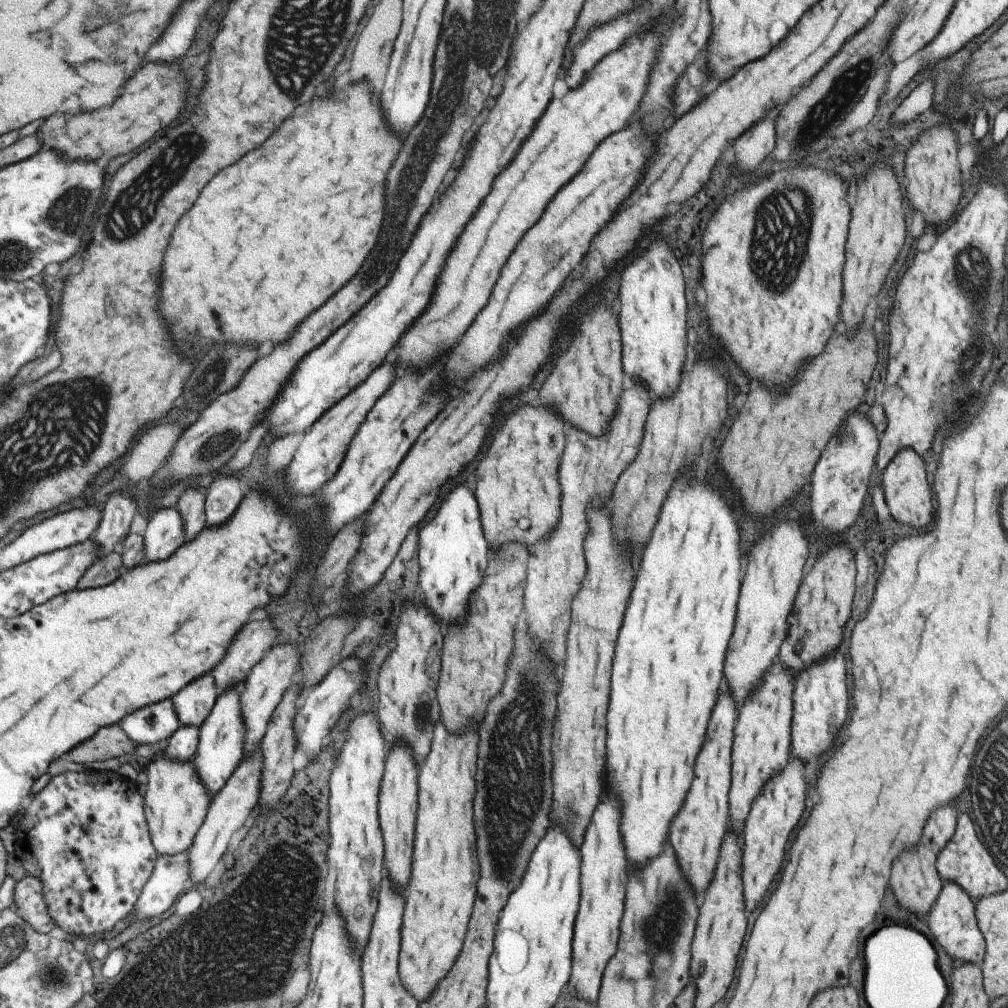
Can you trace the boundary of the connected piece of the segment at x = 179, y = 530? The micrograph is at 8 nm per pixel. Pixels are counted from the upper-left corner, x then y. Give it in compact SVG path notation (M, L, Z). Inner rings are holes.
M177 508L155 511L147 519L145 532L141 536L145 563L169 558L183 544L183 520Z

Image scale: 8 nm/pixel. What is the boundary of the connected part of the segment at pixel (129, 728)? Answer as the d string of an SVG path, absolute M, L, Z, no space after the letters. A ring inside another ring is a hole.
M171 700L139 708L125 716L119 724L136 745L168 739L180 726Z

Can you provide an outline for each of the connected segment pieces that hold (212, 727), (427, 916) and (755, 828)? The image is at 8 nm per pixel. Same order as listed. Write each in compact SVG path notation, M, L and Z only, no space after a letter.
M242 682L237 687L229 688L229 690L220 693L209 714L199 726L198 745L191 760L200 781L210 794L210 800L231 776L235 767L242 761L244 754L243 738L246 728L244 727L244 720L241 718L242 710L239 702L241 686Z
M439 720L432 735L429 752L417 765L417 826L398 954L399 980L418 1004L432 995L459 954L475 900L475 882L479 880L471 812L475 792L477 733L475 727L469 726L461 736L451 734Z
M791 759L780 773L776 773L765 784L760 793L751 803L749 814L740 832L741 880L742 894L747 912L759 904L765 896L767 888L771 886L773 878L777 876L783 860L783 848L797 826L803 814L803 800L805 800L805 782L803 782L805 768L799 759Z

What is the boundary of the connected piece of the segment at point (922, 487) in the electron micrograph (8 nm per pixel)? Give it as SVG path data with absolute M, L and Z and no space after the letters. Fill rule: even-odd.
M911 449L899 451L882 470L880 485L883 488L885 504L889 514L899 524L909 524L911 528L923 528L931 520L931 492L925 480L925 470L921 458Z

